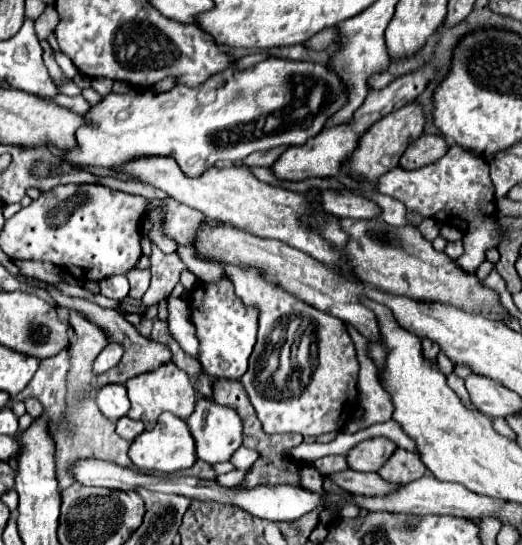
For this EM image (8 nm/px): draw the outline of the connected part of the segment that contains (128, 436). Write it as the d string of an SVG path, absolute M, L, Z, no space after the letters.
M121 417L117 421L117 435L123 437L125 441L133 441L141 433L143 433L143 423L141 421L135 421L131 417Z

